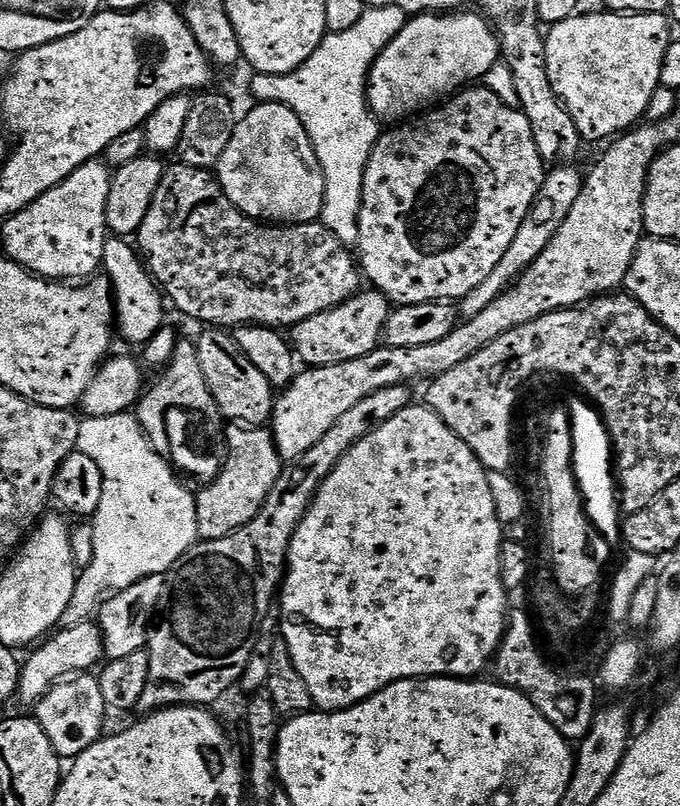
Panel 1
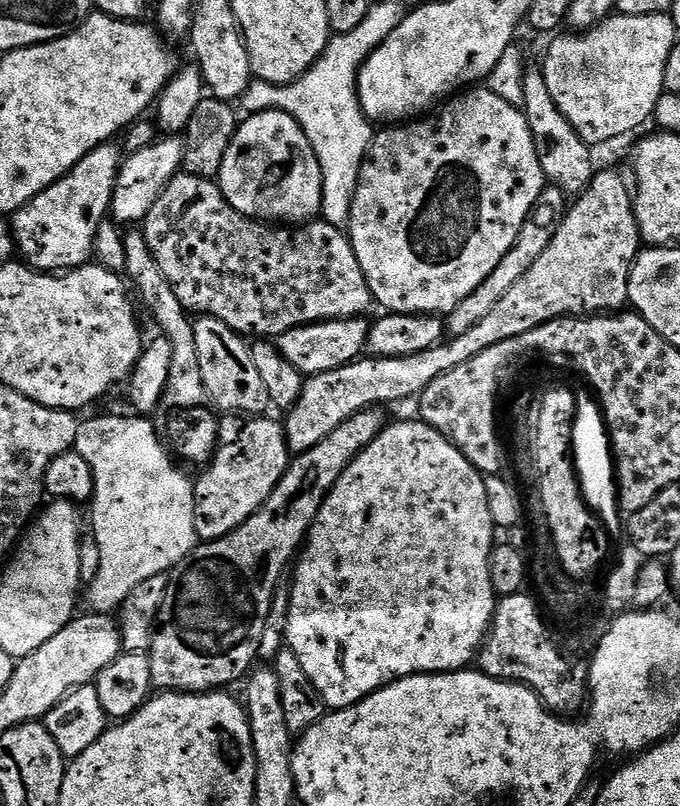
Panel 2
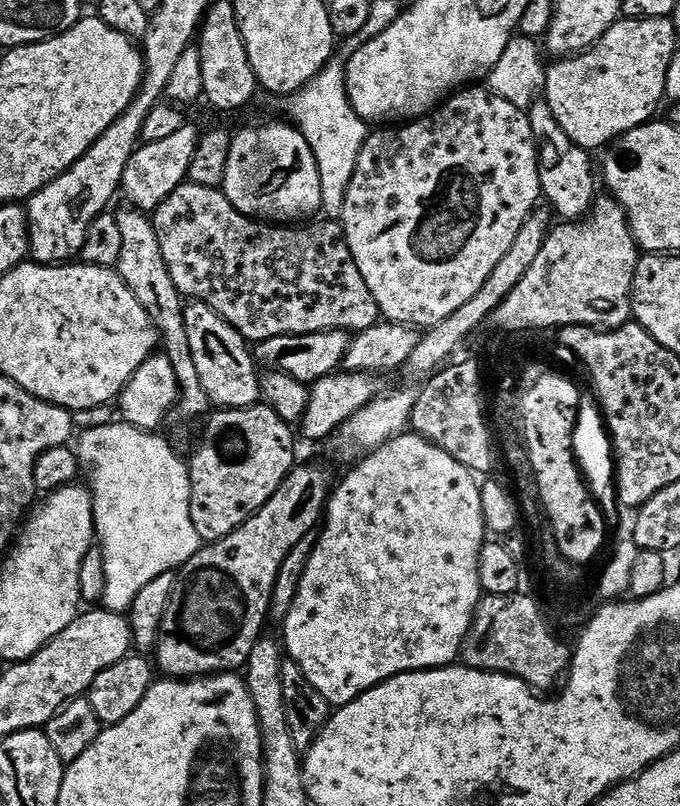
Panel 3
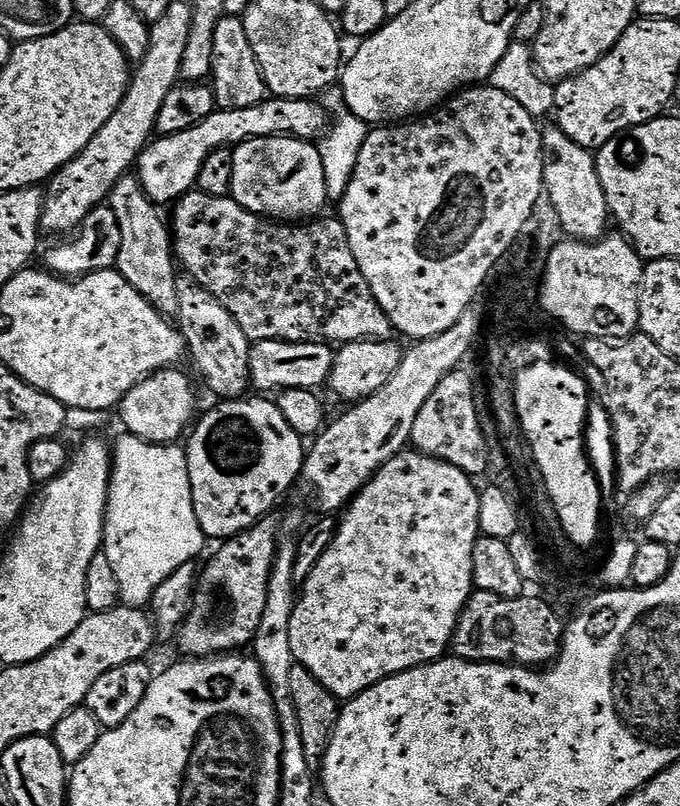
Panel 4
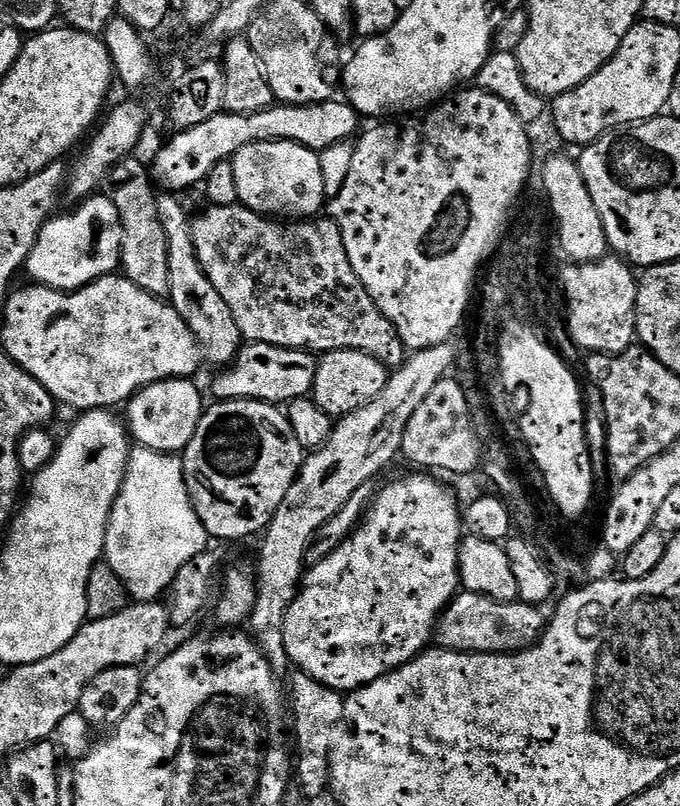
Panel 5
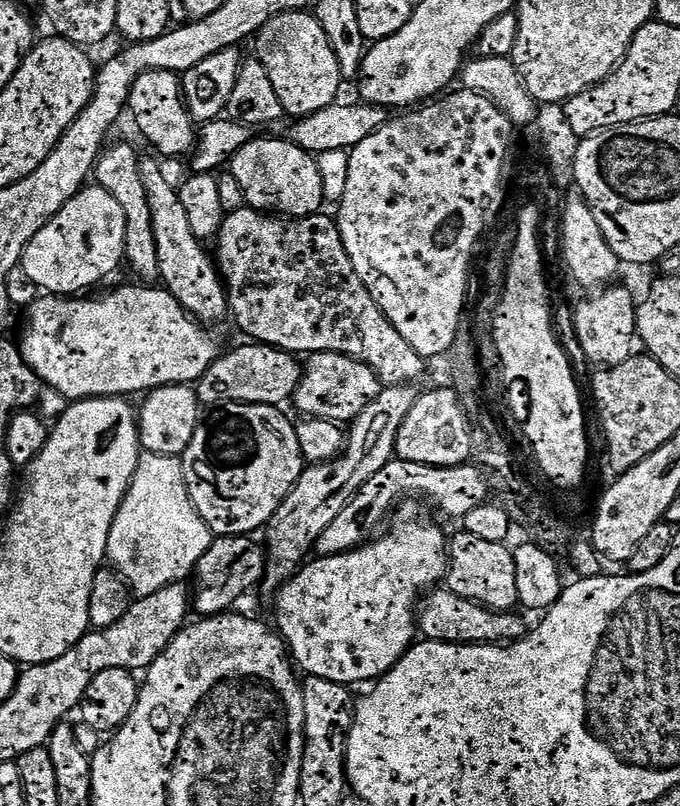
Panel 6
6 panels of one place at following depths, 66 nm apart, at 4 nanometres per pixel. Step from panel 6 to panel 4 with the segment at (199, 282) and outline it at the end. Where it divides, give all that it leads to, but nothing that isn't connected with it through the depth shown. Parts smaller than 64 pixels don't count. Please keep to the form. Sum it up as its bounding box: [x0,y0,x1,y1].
[175,274,252,398]

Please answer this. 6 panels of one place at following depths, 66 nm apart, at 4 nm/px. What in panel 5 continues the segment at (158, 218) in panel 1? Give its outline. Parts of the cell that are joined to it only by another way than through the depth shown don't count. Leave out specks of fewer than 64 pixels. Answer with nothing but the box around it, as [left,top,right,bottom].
[191,202,406,370]

